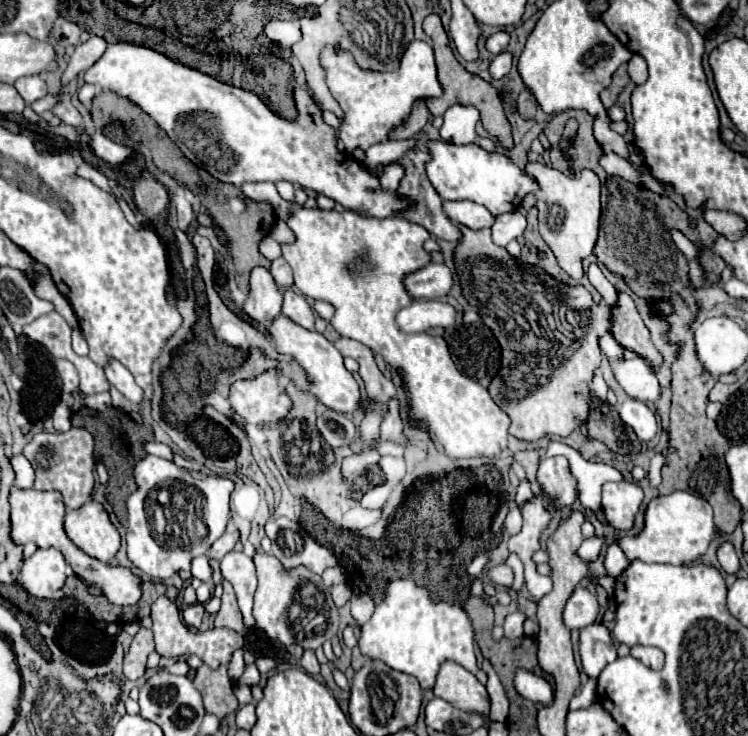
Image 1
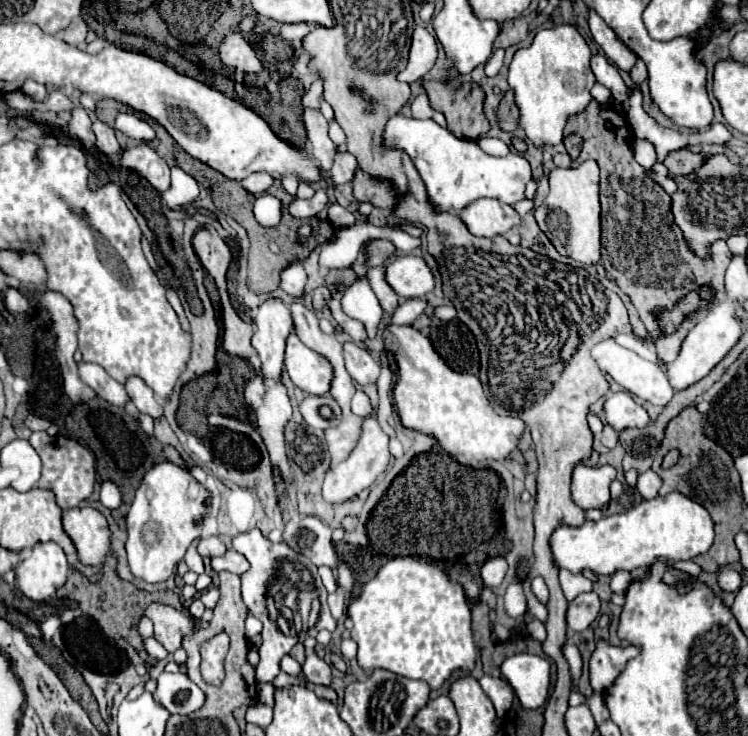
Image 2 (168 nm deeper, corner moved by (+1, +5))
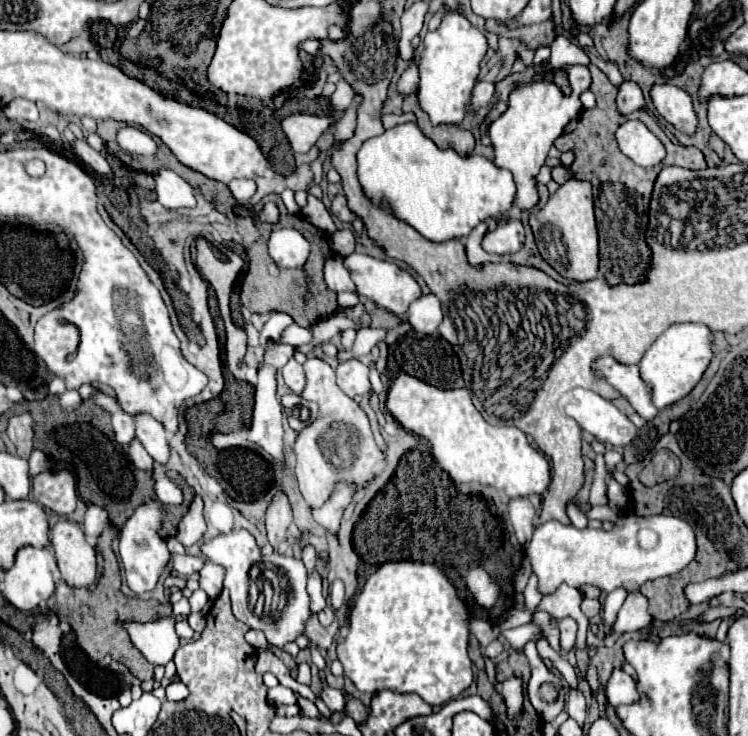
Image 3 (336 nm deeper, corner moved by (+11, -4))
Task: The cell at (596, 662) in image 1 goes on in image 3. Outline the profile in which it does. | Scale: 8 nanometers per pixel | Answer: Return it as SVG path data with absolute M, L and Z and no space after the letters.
M613 670L609 684L607 684L607 700L613 706L639 702L639 692L637 692L635 680L625 670Z

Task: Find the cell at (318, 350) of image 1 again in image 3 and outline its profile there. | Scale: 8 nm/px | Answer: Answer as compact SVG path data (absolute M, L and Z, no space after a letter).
M291 358L285 366L283 366L283 378L285 378L285 384L295 392L295 394L301 394L303 388L305 388L305 374L303 374L303 366Z

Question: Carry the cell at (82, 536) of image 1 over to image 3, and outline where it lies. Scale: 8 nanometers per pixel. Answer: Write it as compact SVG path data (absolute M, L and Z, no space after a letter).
M59 520L51 530L51 546L59 564L61 578L73 586L89 586L97 578L95 548L87 542L83 530L69 520Z

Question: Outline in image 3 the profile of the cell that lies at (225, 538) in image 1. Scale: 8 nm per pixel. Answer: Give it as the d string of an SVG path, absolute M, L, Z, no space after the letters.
M173 556L173 570L177 570L181 576L191 576L203 568L203 560L195 556Z

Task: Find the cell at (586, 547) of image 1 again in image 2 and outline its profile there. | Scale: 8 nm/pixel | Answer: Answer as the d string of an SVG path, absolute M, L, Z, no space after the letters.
M669 493L665 497L655 497L649 501L641 501L627 513L607 515L599 521L585 521L581 527L561 525L555 529L551 537L551 551L557 567L565 567L573 573L581 573L583 569L591 569L599 575L613 575L619 569L633 571L637 567L649 567L655 557L667 557L671 561L687 561L701 553L705 553L713 543L713 521L709 511L697 501L685 497L683 493Z

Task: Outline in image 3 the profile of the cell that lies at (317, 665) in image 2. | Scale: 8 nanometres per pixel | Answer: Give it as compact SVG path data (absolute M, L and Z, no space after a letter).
M323 688L321 692L321 700L327 704L327 708L331 712L343 712L345 710L345 698L343 698L343 692L341 690L335 690L335 688Z

